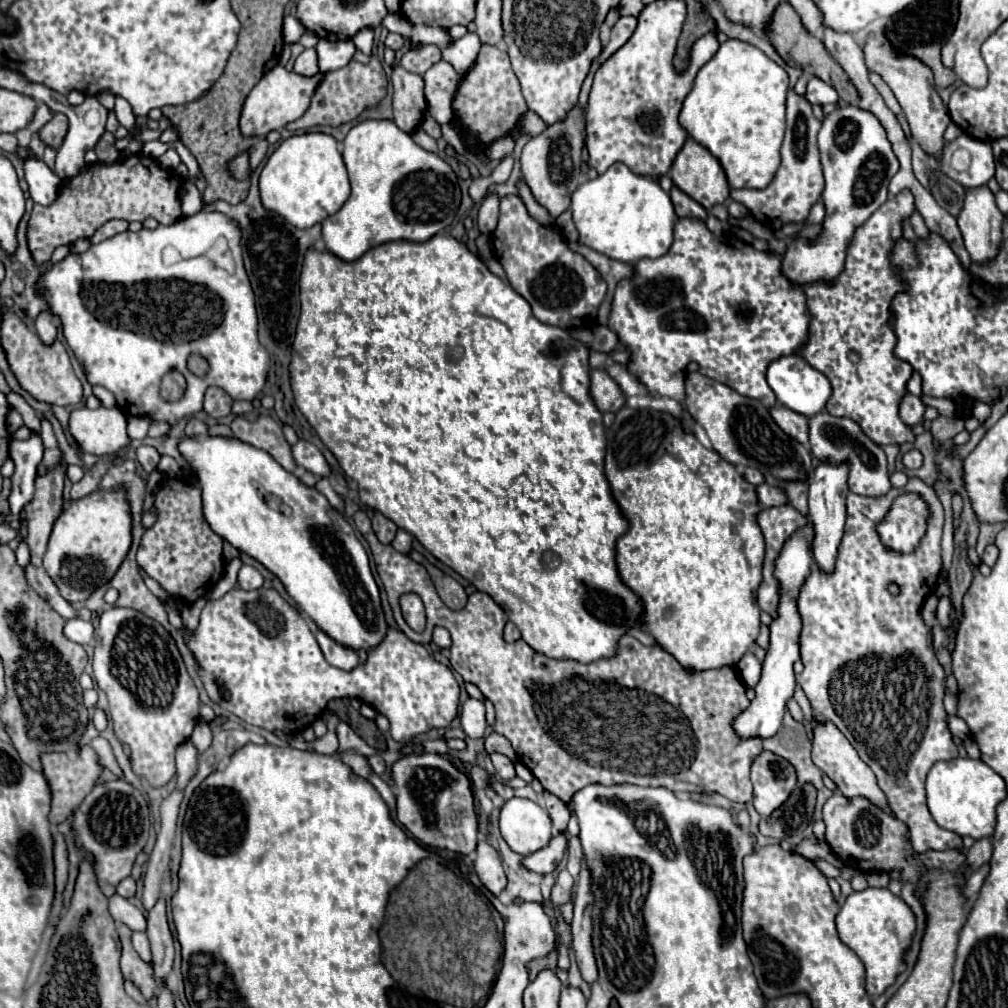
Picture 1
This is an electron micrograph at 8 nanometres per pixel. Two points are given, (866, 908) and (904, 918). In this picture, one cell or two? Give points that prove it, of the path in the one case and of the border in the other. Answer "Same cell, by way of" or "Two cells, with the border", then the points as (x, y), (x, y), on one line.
Same cell, by way of (885, 911)

